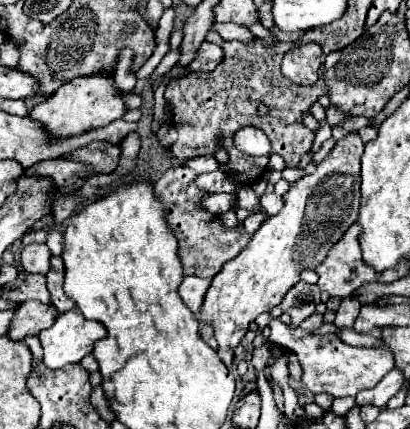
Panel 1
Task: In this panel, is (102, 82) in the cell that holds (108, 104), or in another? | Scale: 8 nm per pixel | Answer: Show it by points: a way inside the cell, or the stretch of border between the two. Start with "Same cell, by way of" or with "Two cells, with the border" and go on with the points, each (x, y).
Same cell, by way of (102, 93)

